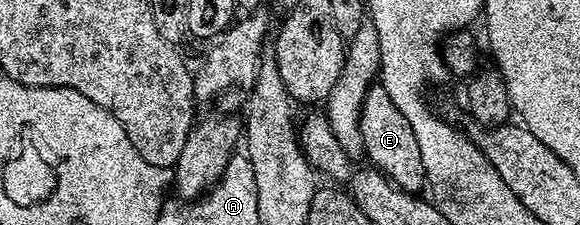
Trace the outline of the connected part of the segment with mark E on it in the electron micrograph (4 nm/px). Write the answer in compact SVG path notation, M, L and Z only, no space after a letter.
M377 83L369 89L360 112L360 130L364 143L363 156L369 157L371 164L379 169L393 185L413 195L425 188L426 178L422 167L422 151L418 147L418 138L410 128L406 115L394 107L394 99L386 95L383 85Z

